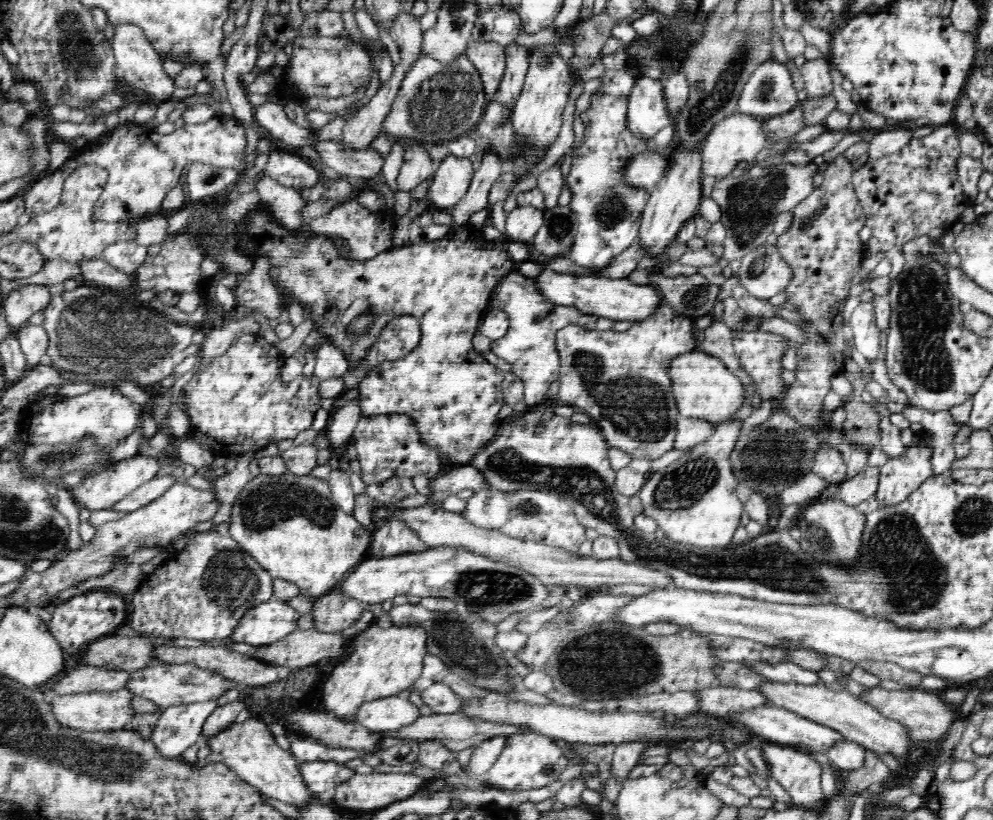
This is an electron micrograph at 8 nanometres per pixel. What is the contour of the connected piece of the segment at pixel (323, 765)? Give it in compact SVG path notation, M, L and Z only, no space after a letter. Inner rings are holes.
M334 761L306 762L298 765L302 773L302 781L308 785L312 794L324 794L326 790L336 788L338 784L350 780L355 775L354 770L343 763Z

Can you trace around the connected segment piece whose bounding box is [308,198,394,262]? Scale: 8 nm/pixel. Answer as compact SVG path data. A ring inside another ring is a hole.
M356 198L343 202L328 212L328 214L309 219L308 221L314 233L332 237L341 243L346 250L347 256L353 260L370 261L374 256L378 256L378 254L382 254L393 247L394 223L384 222L382 219L379 219L375 213L363 208Z

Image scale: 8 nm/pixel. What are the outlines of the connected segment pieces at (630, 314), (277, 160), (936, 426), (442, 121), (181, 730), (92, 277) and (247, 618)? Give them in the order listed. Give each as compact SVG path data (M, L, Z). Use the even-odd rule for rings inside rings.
M545 265L545 270L534 279L540 293L554 304L575 306L580 313L604 316L618 322L641 323L650 318L663 302L655 286L632 284L628 278L557 274Z
M275 147L268 156L264 172L277 184L297 192L304 192L322 180L318 166L297 154Z
M911 405L904 407L901 413L911 423L922 424L922 432L927 436L928 445L932 449L930 462L933 474L940 476L942 472L950 469L950 464L956 459L955 447L951 442L962 428L961 424L952 418L948 410L930 412Z
M426 54L406 72L397 97L384 120L384 132L394 142L408 142L429 146L458 139L470 132L482 118L484 107L490 102L484 94L482 81L473 62L466 54L452 62L440 62Z
M216 700L192 702L162 710L150 740L166 759L181 758L182 753L198 742L206 722L217 707Z
M102 258L91 259L81 263L81 274L85 277L87 283L94 282L103 288L130 288L135 283L132 275L126 275L110 264L106 263Z
M273 599L247 611L231 639L256 648L282 641L298 630L299 616L292 606Z

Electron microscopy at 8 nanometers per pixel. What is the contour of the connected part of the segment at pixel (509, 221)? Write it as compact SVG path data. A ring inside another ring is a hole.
M532 206L516 207L506 214L506 232L509 240L527 244L533 242L534 235L543 223L544 210Z

